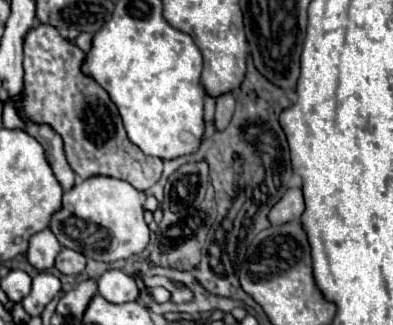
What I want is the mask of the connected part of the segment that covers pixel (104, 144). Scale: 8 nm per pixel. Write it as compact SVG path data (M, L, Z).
M47 23L31 27L23 37L23 111L31 121L47 123L63 137L67 161L81 179L107 175L131 183L137 191L147 191L159 181L163 161L145 155L127 139L115 103L91 75L83 73L83 63L85 51L69 43L57 27Z

